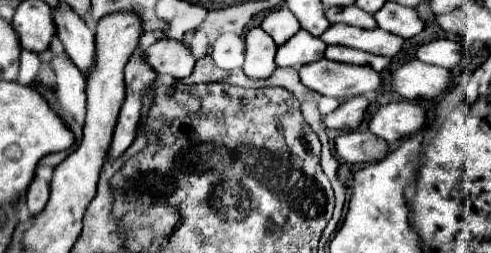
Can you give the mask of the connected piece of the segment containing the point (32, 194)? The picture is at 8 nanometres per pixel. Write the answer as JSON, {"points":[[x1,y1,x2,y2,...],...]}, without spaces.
{"points":[[35,177,29,185,29,193,27,193,27,207,29,207,29,217,35,217,39,215,45,205,49,201,49,185,47,181,43,181,41,177]]}

